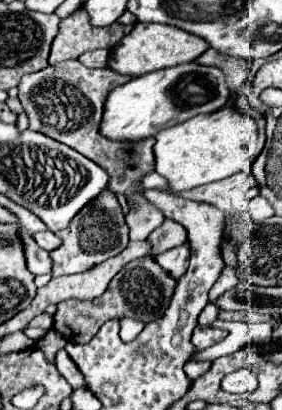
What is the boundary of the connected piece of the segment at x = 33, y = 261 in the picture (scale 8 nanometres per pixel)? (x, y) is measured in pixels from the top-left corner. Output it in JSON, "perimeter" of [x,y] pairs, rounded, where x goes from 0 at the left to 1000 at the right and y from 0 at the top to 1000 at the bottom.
{"perimeter":[[[74,566],[67,580],[82,595],[82,620],[89,620],[89,639],[96,639],[103,663],[110,668],[167,668],[167,659],[181,659],[181,634],[174,634],[167,615],[145,610],[103,571]]]}

